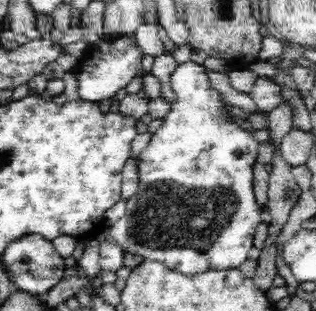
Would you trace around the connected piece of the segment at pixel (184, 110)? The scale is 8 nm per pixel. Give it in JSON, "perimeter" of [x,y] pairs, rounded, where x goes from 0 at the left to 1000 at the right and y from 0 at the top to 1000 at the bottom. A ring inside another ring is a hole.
{"perimeter":[[[595,193],[592,199],[563,206],[557,225],[544,232],[544,289],[554,296],[554,312],[538,328],[538,354],[513,383],[513,399],[494,424],[481,428],[481,444],[468,457],[468,469],[430,502],[427,543],[437,550],[440,588],[434,614],[399,650],[399,682],[389,701],[380,701],[358,727],[329,727],[329,733],[297,752],[301,775],[313,794],[323,778],[358,772],[364,785],[380,791],[396,814],[446,823],[459,836],[484,836],[516,849],[544,875],[566,875],[582,887],[608,887],[627,881],[652,881],[658,868],[734,868],[785,833],[785,817],[797,804],[807,740],[816,720],[829,717],[823,704],[823,672],[807,640],[804,617],[804,527],[816,508],[816,453],[807,453],[797,437],[778,421],[772,389],[750,376],[747,367],[728,360],[722,331],[703,322],[703,309],[680,289],[658,257],[652,241],[652,215]]]}

